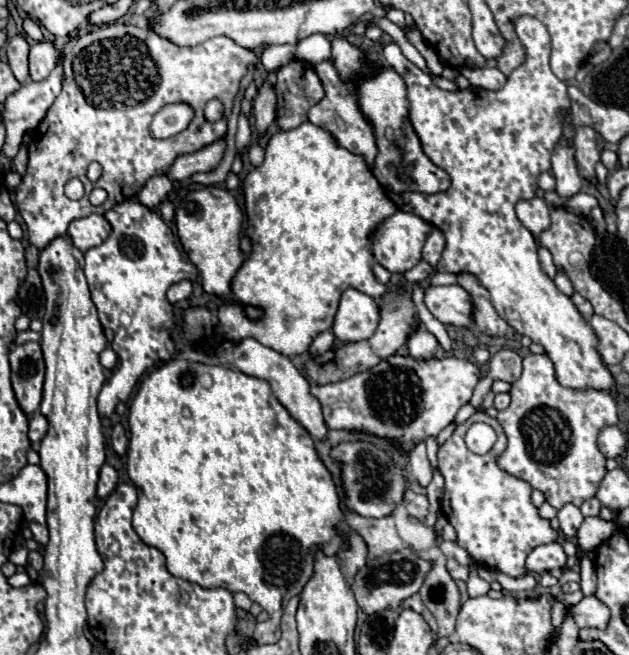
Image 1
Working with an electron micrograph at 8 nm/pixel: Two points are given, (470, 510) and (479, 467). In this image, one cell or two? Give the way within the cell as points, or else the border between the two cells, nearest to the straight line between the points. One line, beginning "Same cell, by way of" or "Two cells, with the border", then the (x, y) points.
Same cell, by way of (471, 488)

